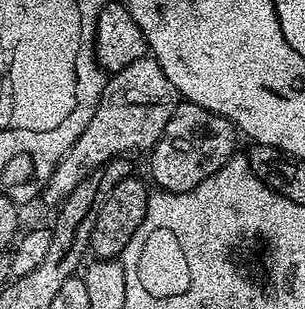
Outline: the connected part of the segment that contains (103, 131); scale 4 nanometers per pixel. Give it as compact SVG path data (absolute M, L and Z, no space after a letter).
M154 57L138 59L133 61L133 65L125 65L125 69L114 72L106 80L101 93L101 101L93 113L93 121L89 121L89 125L85 125L85 133L81 133L81 137L77 137L77 141L73 141L73 145L67 150L65 157L51 170L51 176L43 184L41 188L42 202L47 202L51 209L58 208L64 199L70 197L73 189L77 189L77 185L81 185L81 181L85 181L85 177L98 171L111 159L134 156L134 151L150 152L161 137L161 133L165 133L165 125L169 125L169 117L173 117L173 109L180 101L179 90L175 88L173 81L169 81L169 77L165 77L165 69L161 69L161 65Z

